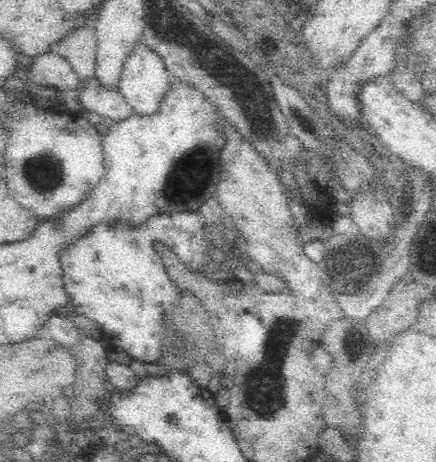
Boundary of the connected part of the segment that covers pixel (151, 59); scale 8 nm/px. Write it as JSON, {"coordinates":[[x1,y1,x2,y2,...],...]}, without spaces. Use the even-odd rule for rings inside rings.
{"coordinates":[[142,36,137,38,133,44,132,50,126,54,126,57,122,58,116,87,124,95,126,102,134,107,135,112,144,114,144,112,152,112,158,106,158,102,160,102,162,94,166,92,168,82,173,76,160,54,148,47]]}

